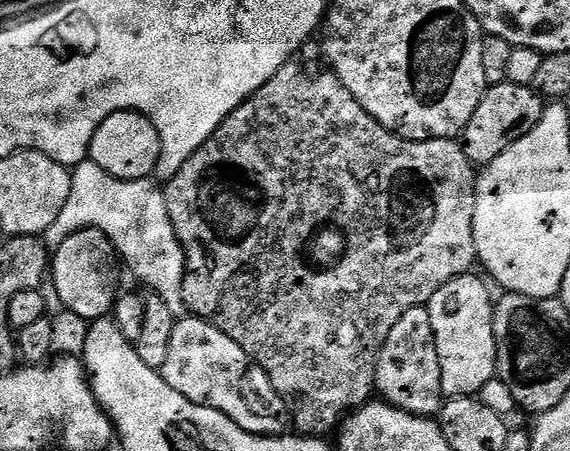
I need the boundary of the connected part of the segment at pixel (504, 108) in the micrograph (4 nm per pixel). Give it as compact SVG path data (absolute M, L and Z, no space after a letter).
M510 81L501 82L498 86L489 86L479 108L475 108L475 116L471 116L471 120L465 126L463 145L469 161L477 168L490 166L495 159L503 156L503 152L507 152L507 148L511 148L511 144L515 144L515 140L527 136L527 132L531 132L531 128L539 124L546 105L546 99L542 98L533 86L520 86Z

